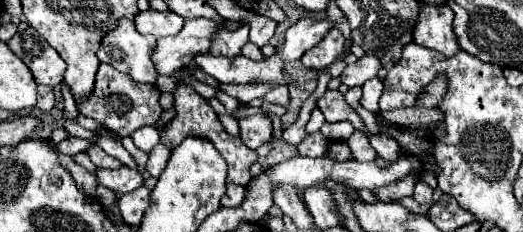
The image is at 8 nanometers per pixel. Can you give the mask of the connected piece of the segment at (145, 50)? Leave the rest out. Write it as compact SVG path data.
M121 19L107 35L103 35L97 59L109 63L121 73L131 75L139 83L155 83L157 71L151 61L155 39L135 31L131 19Z

